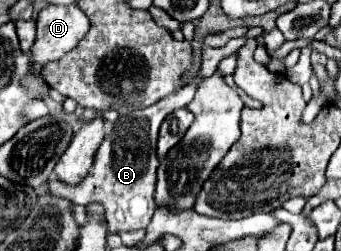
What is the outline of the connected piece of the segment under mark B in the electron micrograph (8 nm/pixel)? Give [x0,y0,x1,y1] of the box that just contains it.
[51,26,264,232]

